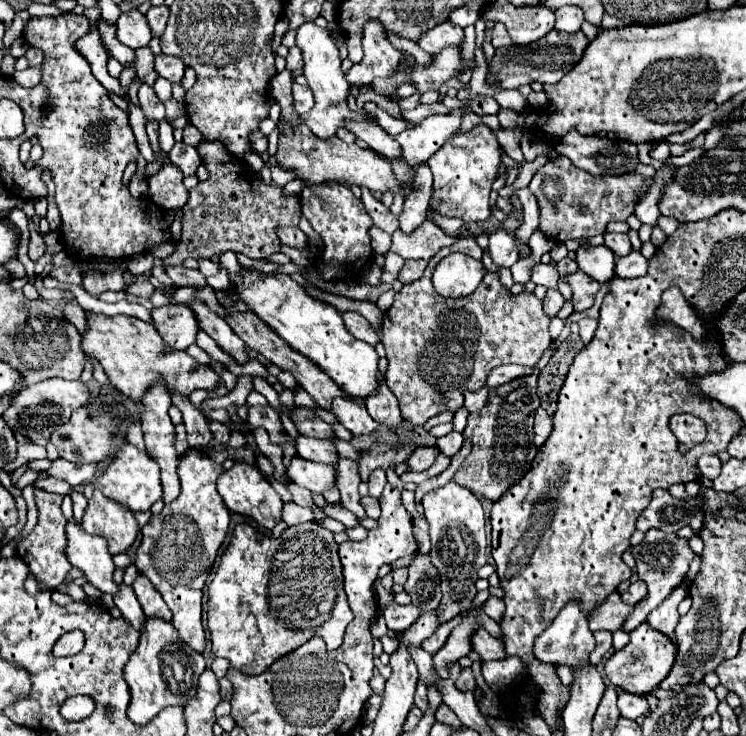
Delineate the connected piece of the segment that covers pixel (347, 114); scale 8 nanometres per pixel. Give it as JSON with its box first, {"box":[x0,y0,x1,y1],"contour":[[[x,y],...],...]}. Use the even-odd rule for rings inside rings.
{"box":[295,21,373,139],"contour":[[[309,21],[309,23],[305,23],[297,29],[295,45],[301,47],[301,55],[303,55],[303,61],[305,61],[303,73],[309,81],[313,95],[315,95],[315,107],[305,117],[301,117],[303,123],[321,139],[331,139],[337,133],[337,129],[343,125],[343,121],[373,123],[371,119],[367,119],[367,116],[351,111],[349,105],[347,105],[347,95],[351,93],[351,85],[347,83],[345,73],[341,71],[339,49],[337,49],[331,33],[327,29],[317,27],[313,21]]]}

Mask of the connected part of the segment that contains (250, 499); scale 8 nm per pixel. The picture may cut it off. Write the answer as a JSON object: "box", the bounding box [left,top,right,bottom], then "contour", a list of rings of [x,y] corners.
{"box":[217,463,283,531],"contour":[[[235,463],[229,471],[221,473],[221,477],[217,479],[217,491],[223,497],[225,505],[239,515],[245,515],[249,519],[253,519],[255,523],[259,523],[261,527],[273,531],[273,527],[281,521],[281,509],[283,509],[283,501],[281,497],[275,493],[275,489],[263,479],[263,475],[259,473],[257,467],[247,465],[247,463]]]}

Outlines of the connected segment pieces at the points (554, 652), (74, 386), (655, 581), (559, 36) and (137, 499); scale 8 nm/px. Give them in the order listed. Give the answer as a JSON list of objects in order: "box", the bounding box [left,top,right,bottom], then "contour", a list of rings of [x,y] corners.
[{"box":[533,601,595,667],"contour":[[[569,601],[559,611],[557,619],[537,637],[537,641],[533,645],[533,651],[535,651],[533,655],[543,663],[563,663],[563,665],[569,665],[569,667],[583,667],[593,649],[595,649],[595,639],[593,639],[593,633],[589,631],[581,603]]]},{"box":[3,377,91,447],"contour":[[[61,377],[47,379],[47,381],[41,381],[37,385],[25,387],[15,397],[13,405],[3,413],[3,419],[13,431],[25,435],[31,443],[45,447],[49,443],[49,435],[53,433],[53,429],[63,425],[65,421],[69,421],[69,415],[75,409],[79,409],[81,405],[87,405],[89,395],[91,395],[89,387],[81,381],[67,381],[67,379],[61,379]]]},{"box":[621,529,693,633],"contour":[[[649,529],[645,533],[645,539],[631,551],[637,561],[637,575],[647,585],[647,597],[643,597],[637,605],[633,605],[633,611],[627,617],[625,627],[621,627],[627,633],[645,623],[647,615],[673,591],[675,585],[679,585],[685,579],[685,573],[689,571],[689,563],[693,559],[693,551],[689,549],[689,543],[685,539],[677,539],[675,533],[665,533],[659,529]]]},{"box":[487,29,589,89],"contour":[[[557,29],[549,31],[541,41],[533,41],[533,45],[507,45],[507,47],[497,47],[491,63],[487,63],[487,75],[493,73],[497,79],[497,87],[501,89],[517,89],[525,83],[539,81],[539,83],[557,83],[565,73],[573,69],[573,65],[579,63],[583,57],[585,47],[589,45],[587,37],[579,33],[561,33]]]},{"box":[83,443,161,513],"contour":[[[123,443],[117,453],[111,457],[107,469],[93,481],[93,483],[87,483],[83,487],[83,495],[87,499],[91,499],[93,495],[93,489],[101,489],[105,497],[111,497],[115,501],[119,501],[121,505],[129,507],[133,513],[137,511],[147,511],[151,509],[151,505],[161,499],[161,485],[159,485],[159,469],[157,469],[157,463],[153,459],[149,459],[147,453],[139,451],[135,445],[131,443]]]}]

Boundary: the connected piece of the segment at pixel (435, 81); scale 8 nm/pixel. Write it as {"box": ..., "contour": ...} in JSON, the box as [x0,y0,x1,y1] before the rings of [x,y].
{"box":[409,45,477,93],"contour":[[[449,45],[449,47],[441,49],[441,53],[433,55],[431,65],[427,65],[427,67],[415,65],[409,75],[409,83],[413,83],[417,87],[417,93],[425,93],[429,89],[437,91],[445,81],[449,81],[457,73],[463,73],[463,71],[475,69],[475,67],[477,67],[475,59],[463,61],[459,45]]]}

